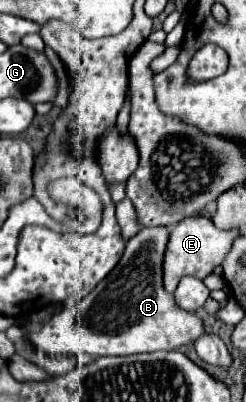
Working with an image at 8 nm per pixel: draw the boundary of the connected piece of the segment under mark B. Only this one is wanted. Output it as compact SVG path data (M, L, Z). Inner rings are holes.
M141 228L137 236L133 236L127 246L121 262L109 272L109 278L101 280L91 294L87 294L77 306L65 308L63 312L49 318L39 332L29 332L27 340L35 350L41 350L49 356L69 356L69 354L89 354L97 356L129 356L139 352L157 352L157 350L175 350L183 344L193 344L197 334L203 334L203 322L191 314L177 310L173 302L173 294L165 294L161 286L161 256L167 246L167 228Z

